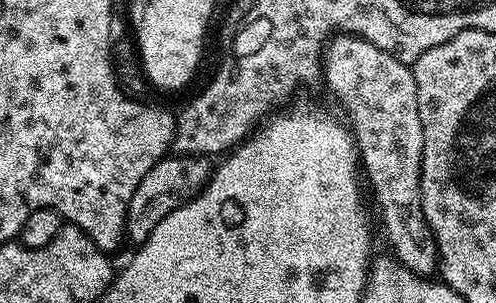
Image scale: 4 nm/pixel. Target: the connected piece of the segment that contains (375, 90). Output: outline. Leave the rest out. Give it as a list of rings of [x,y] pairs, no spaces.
[[[337,33],[329,38],[322,56],[322,79],[328,82],[332,95],[344,106],[346,114],[352,118],[350,130],[356,141],[356,149],[362,164],[366,181],[376,193],[380,205],[380,215],[384,218],[384,231],[388,234],[388,243],[396,254],[396,263],[403,265],[416,277],[428,277],[437,270],[438,256],[436,239],[430,225],[422,213],[422,189],[420,188],[420,166],[422,165],[422,117],[418,117],[418,85],[414,85],[412,68],[398,61],[390,53],[378,49],[370,41],[359,35]]]

